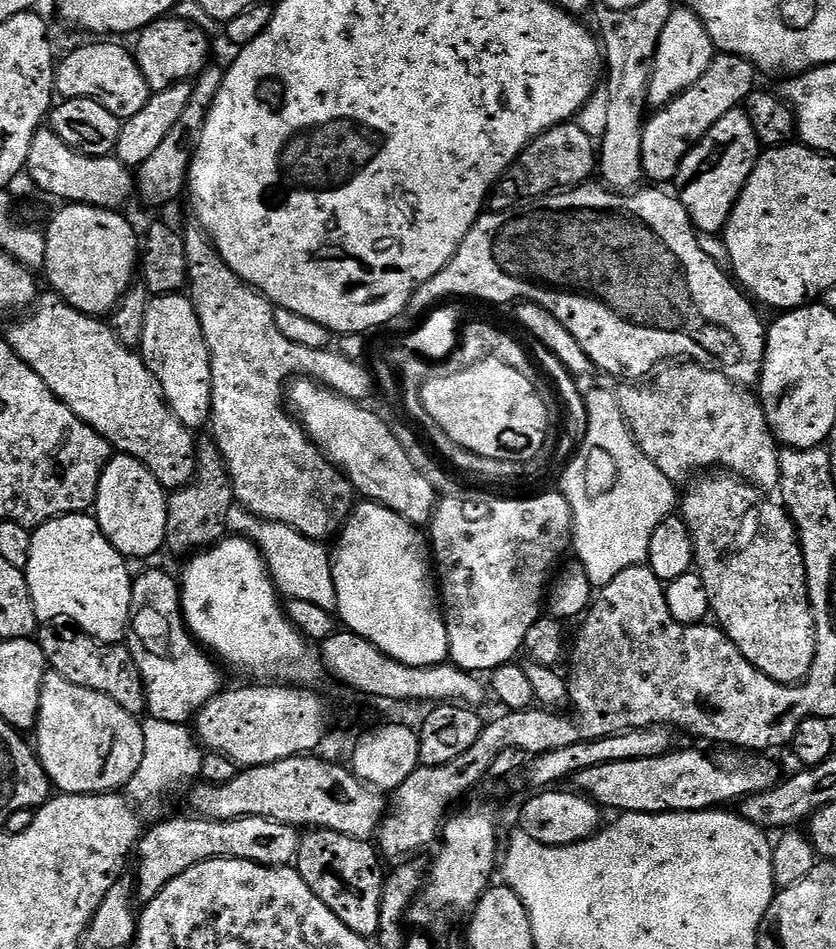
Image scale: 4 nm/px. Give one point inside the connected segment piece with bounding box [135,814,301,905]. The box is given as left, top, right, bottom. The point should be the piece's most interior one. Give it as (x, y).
(170, 848)

